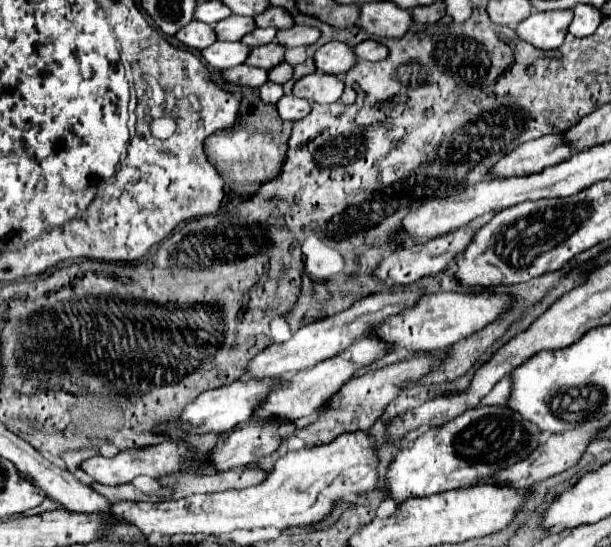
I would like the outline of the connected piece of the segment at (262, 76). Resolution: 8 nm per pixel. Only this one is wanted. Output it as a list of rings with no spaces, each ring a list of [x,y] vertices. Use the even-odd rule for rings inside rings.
[[[247,63],[235,67],[235,69],[227,69],[223,71],[225,81],[235,83],[235,85],[249,85],[249,87],[261,87],[263,83],[269,81],[269,71],[261,69],[261,67],[251,67]]]

